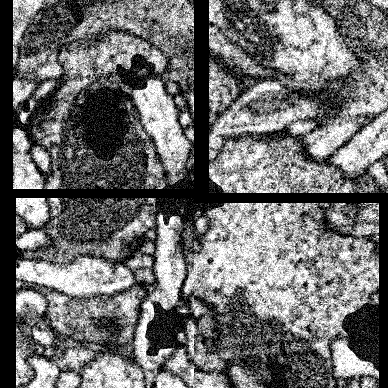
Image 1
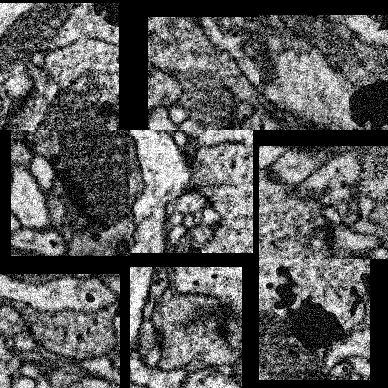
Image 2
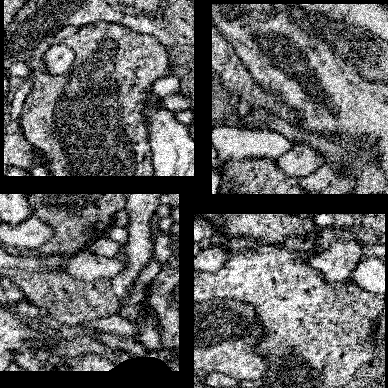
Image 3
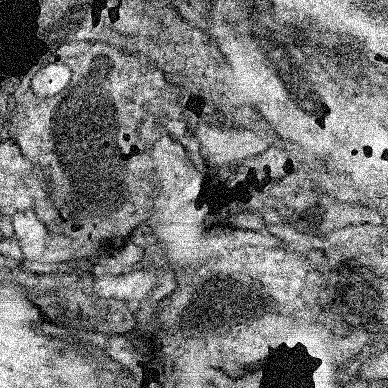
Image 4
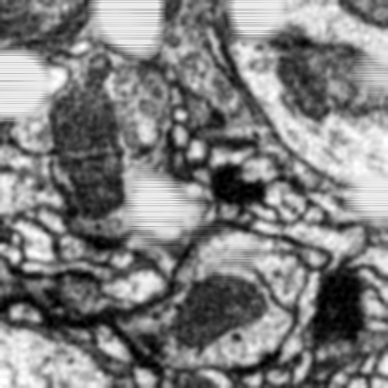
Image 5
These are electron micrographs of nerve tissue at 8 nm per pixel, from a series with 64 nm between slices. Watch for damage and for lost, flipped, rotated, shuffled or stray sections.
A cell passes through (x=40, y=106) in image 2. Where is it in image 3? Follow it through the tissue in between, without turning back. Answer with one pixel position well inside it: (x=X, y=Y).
(x=89, y=123)

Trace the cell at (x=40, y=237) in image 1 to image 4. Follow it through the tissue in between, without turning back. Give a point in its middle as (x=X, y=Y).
(x=61, y=249)

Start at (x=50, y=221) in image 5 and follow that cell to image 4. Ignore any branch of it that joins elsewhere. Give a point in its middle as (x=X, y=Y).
(x=45, y=209)

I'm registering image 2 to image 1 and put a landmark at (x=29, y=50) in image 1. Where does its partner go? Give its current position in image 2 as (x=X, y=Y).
(x=6, y=58)

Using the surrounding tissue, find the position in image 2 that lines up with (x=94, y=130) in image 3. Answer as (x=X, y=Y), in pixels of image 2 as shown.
(x=101, y=145)

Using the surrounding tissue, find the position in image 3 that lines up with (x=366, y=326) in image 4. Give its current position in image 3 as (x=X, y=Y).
(x=362, y=345)

